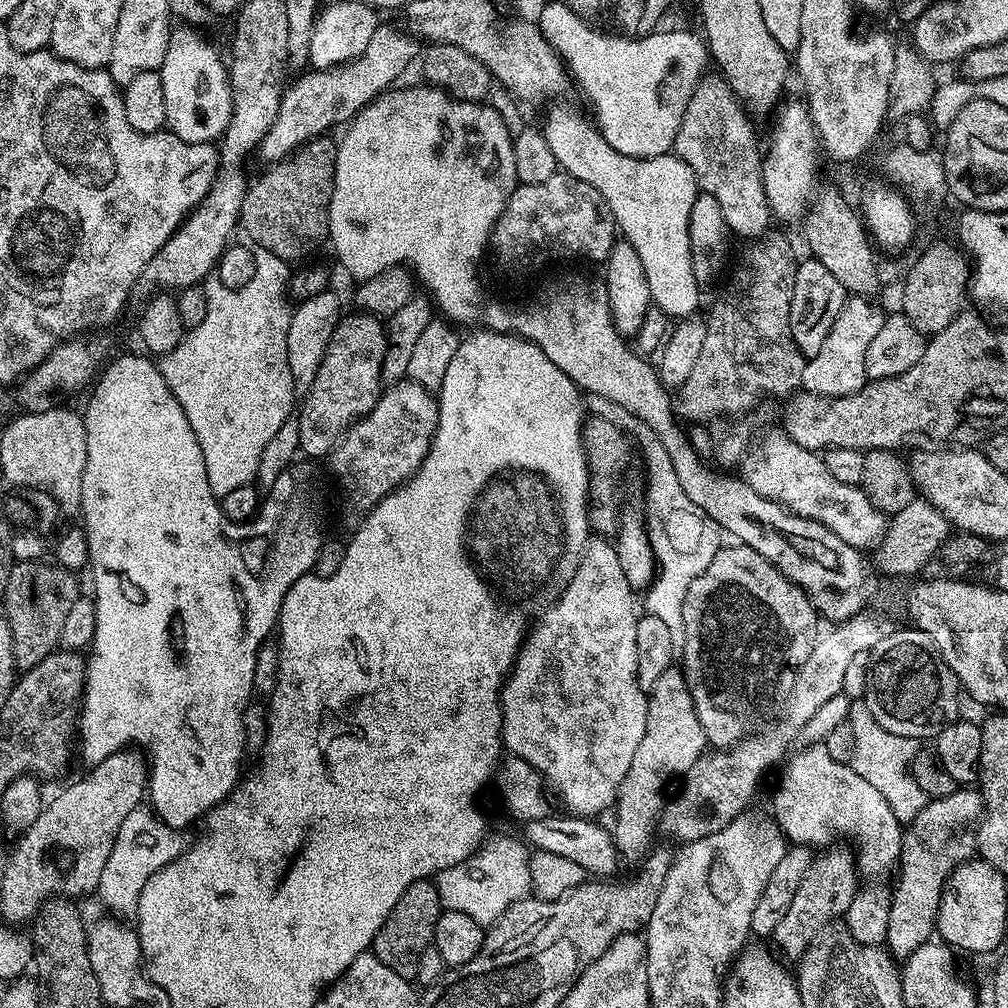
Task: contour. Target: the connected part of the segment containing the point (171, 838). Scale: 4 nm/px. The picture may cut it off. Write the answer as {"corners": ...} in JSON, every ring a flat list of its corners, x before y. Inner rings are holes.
{"corners":[[141,806,126,814,122,827,118,829,118,838,114,838,114,850,110,850,110,858,106,858,98,889,101,902,112,911,109,913,120,918,135,917,142,886,146,886,146,882,150,882,158,870,176,863,186,847,184,835,183,831,162,822,151,807]]}

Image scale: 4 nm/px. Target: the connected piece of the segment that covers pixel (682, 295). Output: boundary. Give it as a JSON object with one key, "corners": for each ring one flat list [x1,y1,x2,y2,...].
{"corners":[[556,102,552,109,544,116,542,131,550,150,554,153,557,165,567,175,588,180,602,198,610,206,612,216,615,218,623,239,638,250,638,258,642,258,642,266,646,270,646,278,650,282,650,294,653,305,661,308,668,316,688,318,700,304,702,289,696,284,694,271,691,269,690,248,690,212,698,195,698,185,694,178,694,170,686,166,678,158,668,156,655,156,654,158,630,158,626,154,618,154,602,138,599,128,595,127,591,119,584,120,580,112,575,112,564,102]]}

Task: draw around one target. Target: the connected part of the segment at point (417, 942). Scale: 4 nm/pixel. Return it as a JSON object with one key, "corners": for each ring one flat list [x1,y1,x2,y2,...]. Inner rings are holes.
{"corners":[[431,879,419,880,406,886,406,890,402,890,402,898,394,902,394,910,390,910,386,922,382,922,378,934,372,940,372,955,378,958,378,962,390,966,394,974,402,974,402,978,415,981,422,950,433,947,434,926,438,926,441,911,438,890]]}

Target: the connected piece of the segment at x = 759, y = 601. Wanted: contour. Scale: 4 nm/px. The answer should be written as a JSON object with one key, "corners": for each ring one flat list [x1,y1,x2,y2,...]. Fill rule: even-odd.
{"corners":[[732,542,729,545,729,548,728,545,721,546,718,554,714,554,714,562,710,562,710,566,706,566,706,570,702,570,702,574,698,574,698,578,694,578,690,582,690,586,686,590,686,598,682,602,682,626,684,627,682,633,682,641,684,640,682,671,684,681,688,683,688,689,694,698,694,710,698,714,698,722,702,722,702,730,706,734,708,743,716,750,734,747,741,740,747,740,748,737,757,735,765,725,777,719,778,709,787,701,788,696,794,690,796,675,802,662,806,662,806,658,810,658,810,650,814,650,818,639,818,631,816,632,818,613,814,605,806,598,803,590,794,582,790,582,790,578,782,575,769,560,762,558,762,554,758,554,758,550,750,550,750,546,739,542]]}

